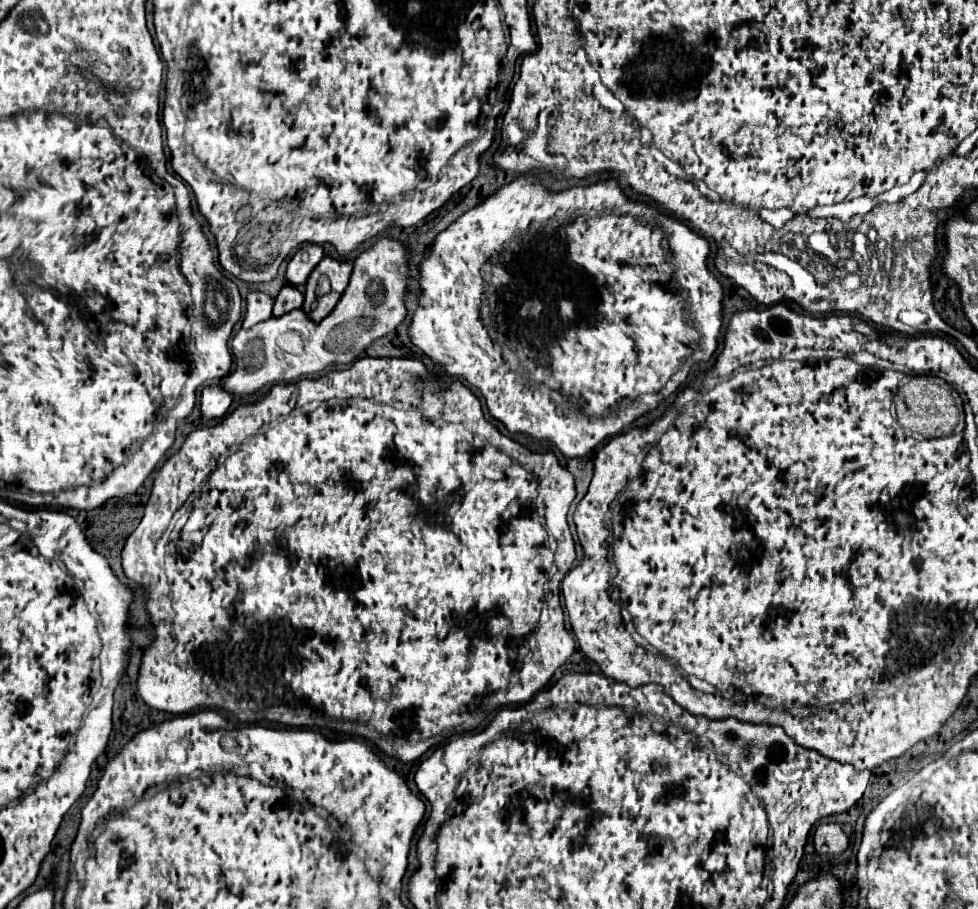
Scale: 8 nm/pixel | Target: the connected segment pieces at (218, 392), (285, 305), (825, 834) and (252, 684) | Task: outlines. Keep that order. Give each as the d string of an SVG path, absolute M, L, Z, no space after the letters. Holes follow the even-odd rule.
M207 386L201 392L201 420L211 422L225 416L233 402L233 396L227 394L221 386Z
M283 286L283 290L279 292L275 306L273 306L273 316L283 316L291 310L297 310L303 306L303 292L299 288L291 288L291 286Z
M823 822L815 830L815 850L817 854L841 854L849 846L849 838L841 824L837 822Z
M365 356L365 358L355 360L349 368L329 372L327 376L323 376L319 380L301 380L297 384L273 386L271 392L265 398L261 398L259 402L239 406L229 416L225 416L221 422L217 422L215 426L205 426L205 428L193 430L187 436L187 440L179 448L179 452L169 456L165 460L165 464L157 470L155 482L153 482L153 488L151 488L151 496L149 496L149 502L145 506L145 514L143 514L139 526L135 528L135 532L125 542L125 548L123 548L123 554L121 554L123 570L133 582L137 582L141 588L145 588L145 592L149 596L147 608L149 608L151 618L155 622L155 634L157 634L155 642L143 654L143 664L141 664L139 680L137 680L139 694L145 700L147 706L157 708L157 710L165 710L165 712L171 712L171 714L187 714L187 712L197 710L197 708L221 708L221 710L229 710L241 722L271 720L271 722L279 722L279 724L287 724L287 726L333 728L333 730L339 730L339 732L345 732L345 734L363 736L363 738L371 740L377 748L381 748L385 754L391 754L391 756L399 758L401 762L413 762L413 760L421 758L429 748L445 742L453 734L459 734L459 730L467 732L467 730L477 728L479 724L483 724L501 706L529 702L533 698L533 694L537 690L541 690L549 682L553 672L573 654L575 642L573 642L571 634L565 630L565 614L562 603L559 602L559 584L565 578L565 574L571 570L573 560L575 560L575 544L573 544L573 536L571 536L569 524L567 524L567 512L569 512L569 506L571 506L573 498L575 498L573 476L567 472L567 468L559 466L559 462L557 462L557 458L555 458L555 454L551 450L533 452L527 446L521 446L519 442L503 436L491 422L485 420L483 410L481 410L481 402L469 388L465 388L461 382L455 382L449 390L443 392L441 382L437 380L437 376L427 376L427 368L419 360L411 360L411 358L369 358L369 356ZM465 480L471 480L471 502L465 502L465 494L467 494ZM235 570L241 570L241 572L235 576L233 574ZM543 600L548 605L549 620L547 620L547 624L539 626ZM533 650L535 650L535 666L521 666L525 660L531 658ZM313 682L315 682L315 686L347 686L347 692L345 692L345 688L343 690L339 688L337 700L335 700L333 692L325 692L325 688L317 688L319 692L315 694L315 690L311 690Z

